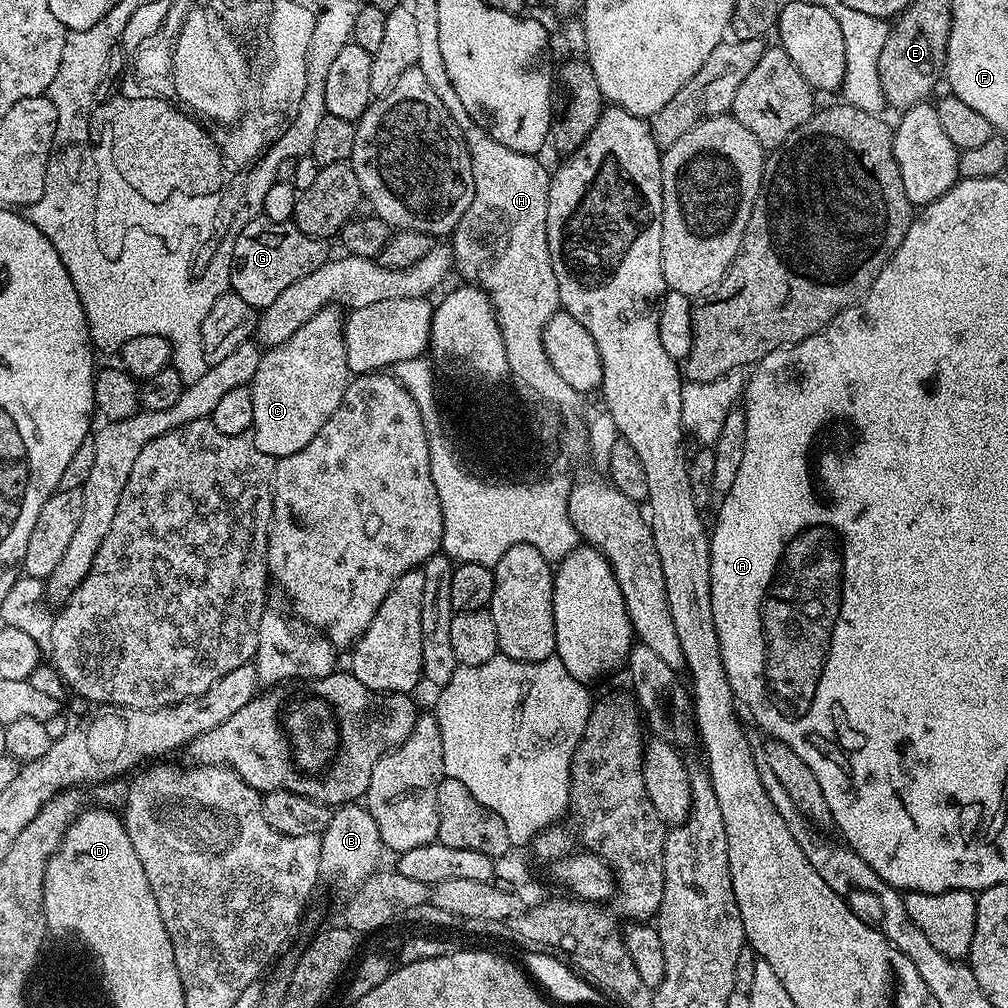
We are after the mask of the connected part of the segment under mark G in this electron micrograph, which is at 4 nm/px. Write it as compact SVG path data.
M267 218L252 220L246 226L246 230L242 230L242 234L238 234L238 238L234 242L231 291L236 292L238 298L242 298L242 302L250 302L252 308L266 309L282 294L282 290L286 290L288 286L294 286L294 282L298 282L298 278L306 278L308 274L314 274L314 270L318 270L326 263L324 248L326 248L325 241L302 234L302 230L298 230L291 222L274 222Z

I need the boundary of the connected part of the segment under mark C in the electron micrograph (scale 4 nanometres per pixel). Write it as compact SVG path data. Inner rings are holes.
M329 306L308 319L287 342L267 349L251 382L254 422L250 439L267 456L297 453L314 438L330 414L341 404L350 383L343 315Z

